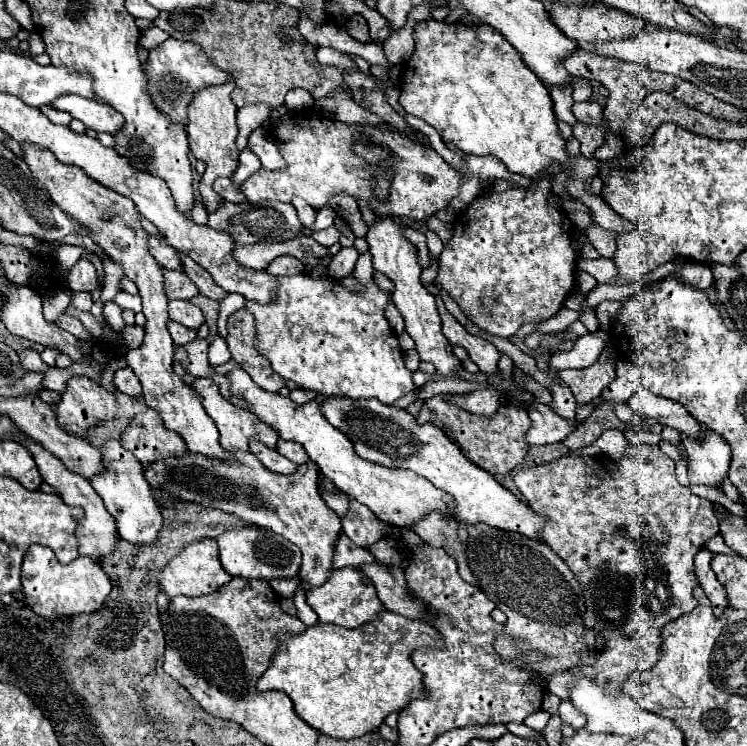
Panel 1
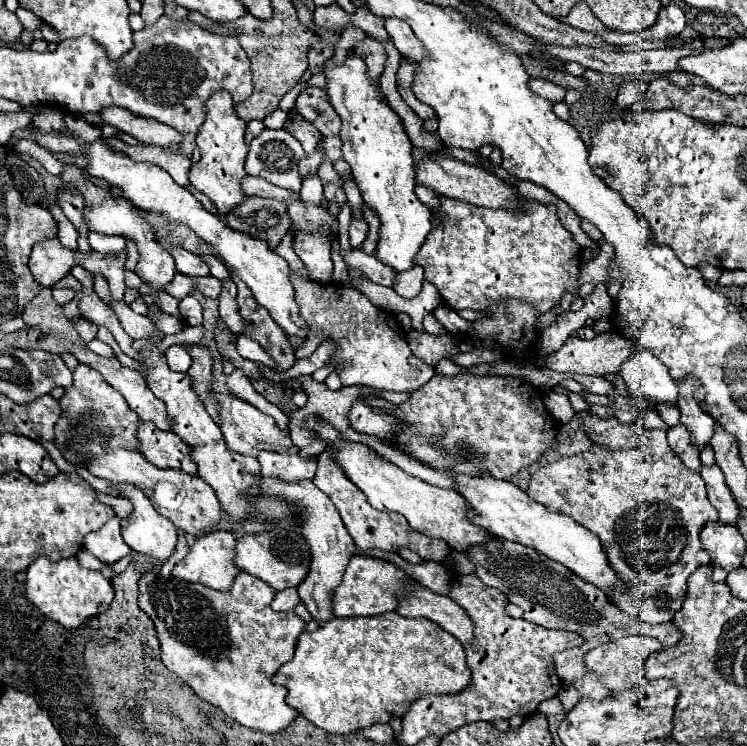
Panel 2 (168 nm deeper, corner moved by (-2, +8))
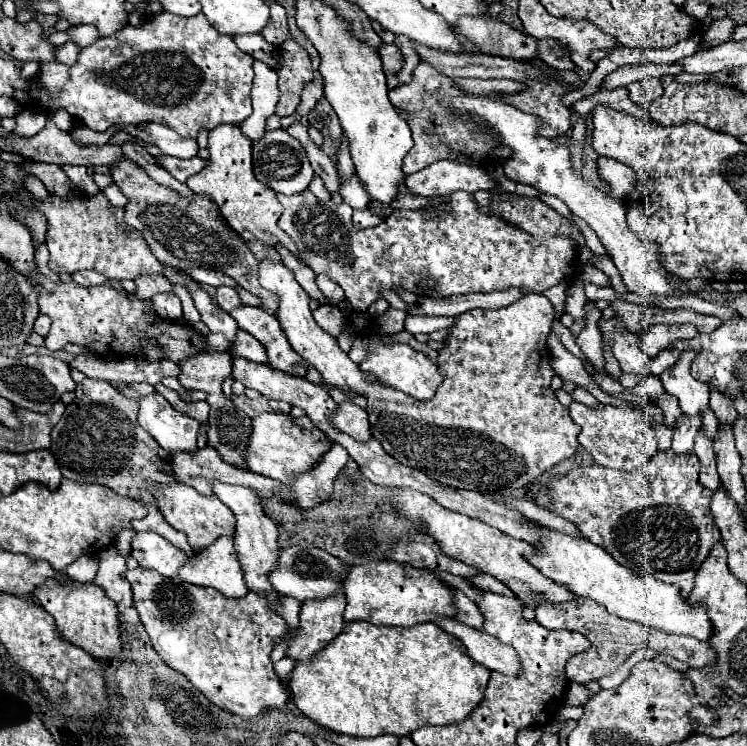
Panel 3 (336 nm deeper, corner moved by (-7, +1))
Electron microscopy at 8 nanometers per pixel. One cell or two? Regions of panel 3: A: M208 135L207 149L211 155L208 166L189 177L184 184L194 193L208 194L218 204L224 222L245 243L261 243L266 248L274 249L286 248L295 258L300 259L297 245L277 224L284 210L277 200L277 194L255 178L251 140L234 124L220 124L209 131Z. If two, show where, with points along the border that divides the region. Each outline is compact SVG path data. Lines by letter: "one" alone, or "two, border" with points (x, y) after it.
A: one

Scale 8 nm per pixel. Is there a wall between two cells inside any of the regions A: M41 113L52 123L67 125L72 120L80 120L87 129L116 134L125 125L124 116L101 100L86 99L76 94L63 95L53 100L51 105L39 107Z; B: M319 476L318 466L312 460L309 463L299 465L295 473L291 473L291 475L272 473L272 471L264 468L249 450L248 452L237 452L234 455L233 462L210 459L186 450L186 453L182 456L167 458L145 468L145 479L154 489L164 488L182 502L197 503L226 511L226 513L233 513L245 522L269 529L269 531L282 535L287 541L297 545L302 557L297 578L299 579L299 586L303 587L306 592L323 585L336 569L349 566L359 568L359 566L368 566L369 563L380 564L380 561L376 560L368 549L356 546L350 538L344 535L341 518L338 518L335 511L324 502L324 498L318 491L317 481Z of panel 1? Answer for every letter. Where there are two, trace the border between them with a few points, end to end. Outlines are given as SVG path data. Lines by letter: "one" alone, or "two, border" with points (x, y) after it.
A: two, border (50, 106), (67, 111), (74, 118)
B: two, border (341, 531), (333, 550), (332, 565), (334, 569)

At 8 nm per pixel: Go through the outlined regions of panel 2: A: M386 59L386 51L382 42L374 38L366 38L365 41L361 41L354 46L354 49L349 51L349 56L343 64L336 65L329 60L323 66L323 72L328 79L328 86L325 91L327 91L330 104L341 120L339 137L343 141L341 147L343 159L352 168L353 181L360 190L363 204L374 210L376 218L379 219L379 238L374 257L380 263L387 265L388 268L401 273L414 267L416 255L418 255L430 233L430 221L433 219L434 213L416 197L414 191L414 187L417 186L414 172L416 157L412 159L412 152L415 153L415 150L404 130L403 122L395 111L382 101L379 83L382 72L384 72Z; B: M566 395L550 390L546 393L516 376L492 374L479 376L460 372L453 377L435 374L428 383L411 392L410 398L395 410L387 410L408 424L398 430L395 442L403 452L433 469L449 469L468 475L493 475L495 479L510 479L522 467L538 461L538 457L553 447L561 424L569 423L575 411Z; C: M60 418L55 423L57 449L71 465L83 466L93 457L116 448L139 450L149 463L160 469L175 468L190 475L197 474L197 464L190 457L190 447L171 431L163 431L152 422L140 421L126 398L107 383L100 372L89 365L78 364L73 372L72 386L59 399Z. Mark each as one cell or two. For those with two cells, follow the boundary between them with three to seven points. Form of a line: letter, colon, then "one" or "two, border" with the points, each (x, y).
A: two, border (349, 56), (358, 56), (362, 60), (365, 64), (366, 75), (378, 86)
B: two, border (544, 393), (543, 405), (560, 424)
C: two, border (140, 421), (137, 424), (135, 433), (139, 449)

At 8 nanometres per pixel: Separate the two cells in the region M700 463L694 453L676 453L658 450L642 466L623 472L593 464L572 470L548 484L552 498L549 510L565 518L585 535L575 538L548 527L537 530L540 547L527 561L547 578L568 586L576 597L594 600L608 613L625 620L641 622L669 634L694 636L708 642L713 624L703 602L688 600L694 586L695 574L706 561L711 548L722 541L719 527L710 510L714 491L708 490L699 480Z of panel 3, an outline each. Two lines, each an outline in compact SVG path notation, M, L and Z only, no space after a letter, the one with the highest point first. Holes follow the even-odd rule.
M667 449L666 451L658 450L653 456L651 456L651 458L649 458L649 460L647 460L647 462L644 462L642 466L639 466L639 468L636 468L636 470L631 472L614 470L607 468L606 466L598 466L598 464L593 464L586 468L577 468L577 470L572 470L572 472L570 471L565 476L556 478L556 480L554 479L548 484L548 495L552 498L552 503L549 504L549 510L574 524L574 526L579 528L580 532L585 535L586 540L603 548L603 550L611 554L611 557L615 558L615 560L619 562L619 564L622 564L622 566L631 568L631 570L635 571L635 574L651 576L662 582L676 584L679 586L683 598L688 599L694 586L694 578L695 574L698 573L699 566L703 565L703 562L706 561L713 545L715 545L716 542L722 541L719 527L716 526L710 510L714 491L708 490L703 484L701 484L699 480L699 472L700 463L697 459L697 455L694 453L676 453L670 449Z
M548 527L537 530L540 547L527 561L537 567L547 578L568 586L576 597L594 600L608 613L625 620L641 622L669 634L694 636L708 642L713 634L713 624L703 602L692 603L684 599L679 586L656 580L655 577L635 574L631 568L619 564L607 551L589 540L575 538Z

